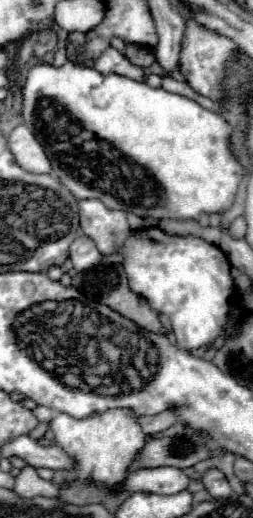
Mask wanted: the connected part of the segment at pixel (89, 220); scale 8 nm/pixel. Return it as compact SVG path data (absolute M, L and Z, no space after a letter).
M98 199L80 201L80 227L104 255L116 253L116 247L126 239L128 233L126 213L106 209L106 205L102 205Z

